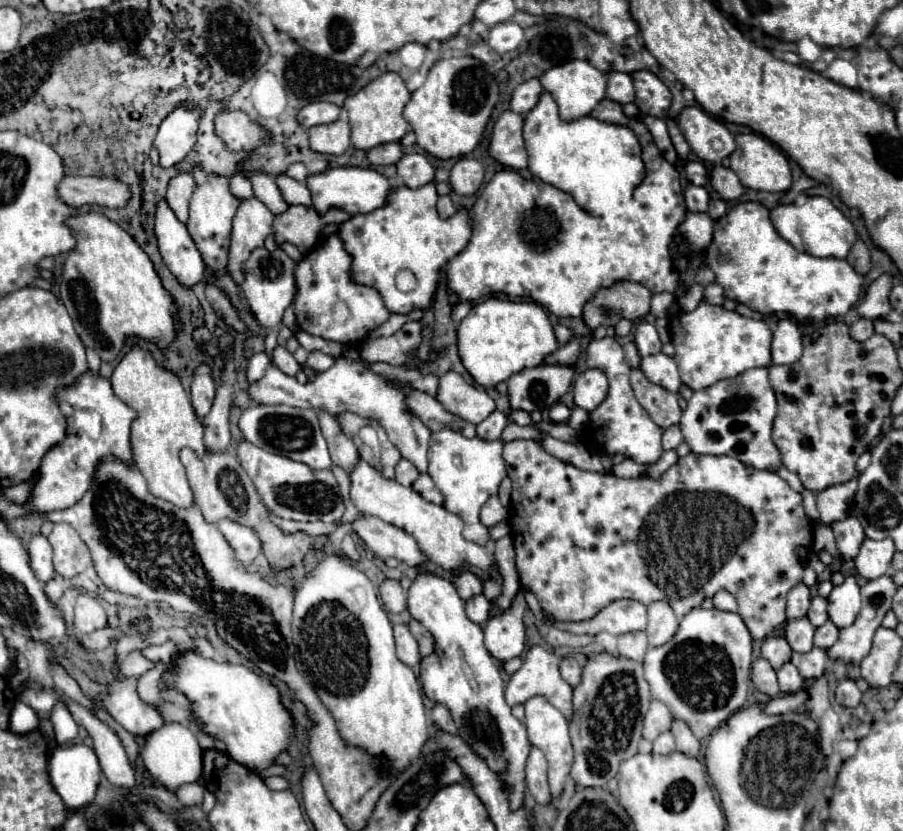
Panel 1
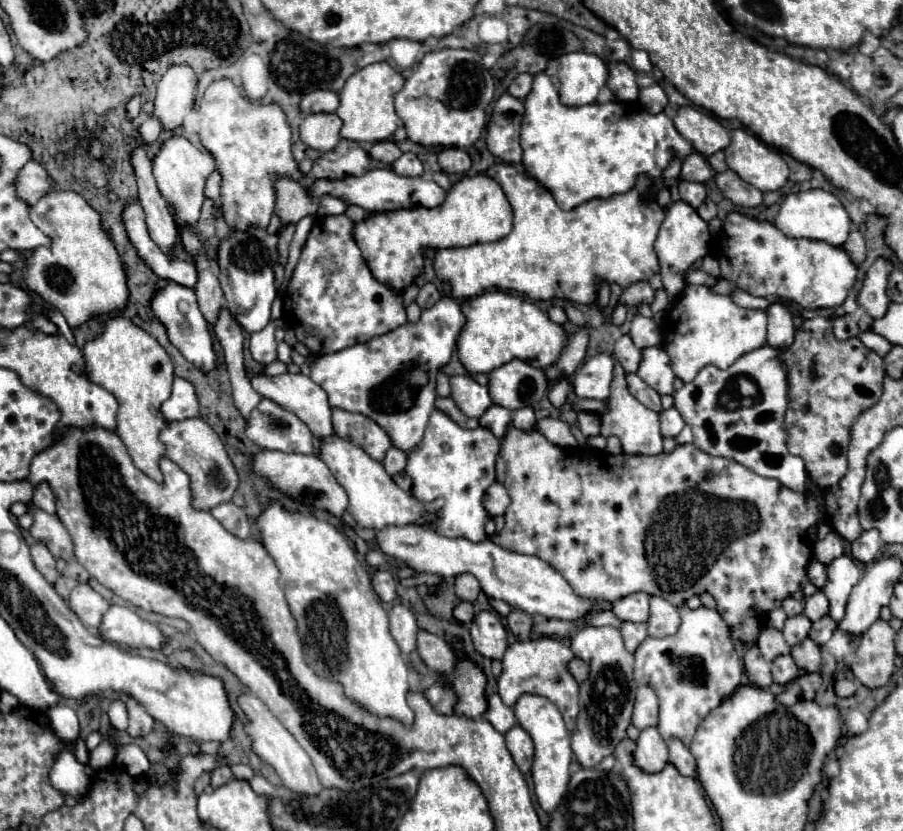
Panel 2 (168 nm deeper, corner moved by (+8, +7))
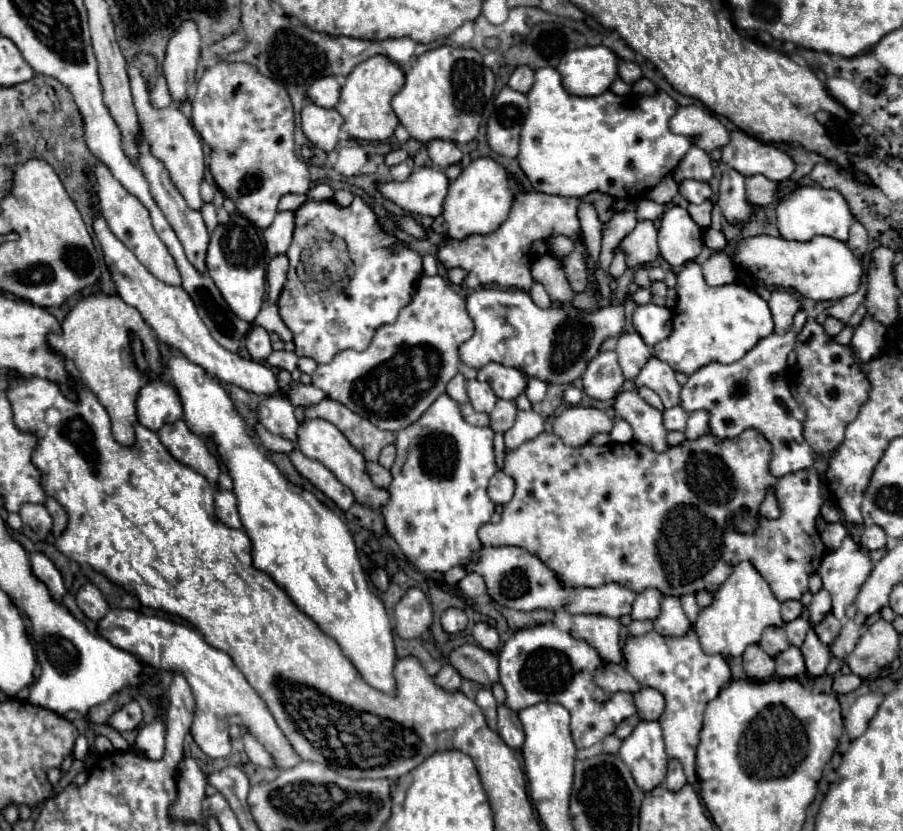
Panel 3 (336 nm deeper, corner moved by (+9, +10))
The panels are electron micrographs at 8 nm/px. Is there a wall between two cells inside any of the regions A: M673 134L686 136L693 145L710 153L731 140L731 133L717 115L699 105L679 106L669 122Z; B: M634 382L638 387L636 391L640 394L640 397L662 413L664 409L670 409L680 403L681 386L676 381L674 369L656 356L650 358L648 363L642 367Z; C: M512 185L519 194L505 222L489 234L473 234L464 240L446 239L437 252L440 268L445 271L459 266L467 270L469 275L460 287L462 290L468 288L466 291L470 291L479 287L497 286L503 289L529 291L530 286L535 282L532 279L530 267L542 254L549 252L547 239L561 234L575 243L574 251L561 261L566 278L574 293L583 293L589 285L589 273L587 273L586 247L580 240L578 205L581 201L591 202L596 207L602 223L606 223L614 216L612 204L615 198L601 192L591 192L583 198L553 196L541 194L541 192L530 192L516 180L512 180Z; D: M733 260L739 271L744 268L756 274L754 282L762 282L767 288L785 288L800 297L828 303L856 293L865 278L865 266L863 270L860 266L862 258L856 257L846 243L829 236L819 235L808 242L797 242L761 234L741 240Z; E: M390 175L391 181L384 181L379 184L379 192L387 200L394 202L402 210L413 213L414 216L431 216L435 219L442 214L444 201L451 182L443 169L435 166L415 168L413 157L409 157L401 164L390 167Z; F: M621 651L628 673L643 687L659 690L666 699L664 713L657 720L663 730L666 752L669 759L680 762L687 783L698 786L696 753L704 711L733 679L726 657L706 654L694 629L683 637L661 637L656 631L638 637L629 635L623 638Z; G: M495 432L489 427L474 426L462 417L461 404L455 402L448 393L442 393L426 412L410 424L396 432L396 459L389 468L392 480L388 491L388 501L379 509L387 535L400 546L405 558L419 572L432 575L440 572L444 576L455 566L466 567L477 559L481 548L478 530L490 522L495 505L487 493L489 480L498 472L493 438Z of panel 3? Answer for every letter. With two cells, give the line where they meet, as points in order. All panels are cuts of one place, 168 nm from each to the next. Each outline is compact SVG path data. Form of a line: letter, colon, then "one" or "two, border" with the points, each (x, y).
A: one
B: two, border (638, 388), (641, 385), (649, 387), (659, 397), (665, 408)
C: one
D: one
E: two, border (416, 168), (406, 179), (391, 181)
F: one
G: one

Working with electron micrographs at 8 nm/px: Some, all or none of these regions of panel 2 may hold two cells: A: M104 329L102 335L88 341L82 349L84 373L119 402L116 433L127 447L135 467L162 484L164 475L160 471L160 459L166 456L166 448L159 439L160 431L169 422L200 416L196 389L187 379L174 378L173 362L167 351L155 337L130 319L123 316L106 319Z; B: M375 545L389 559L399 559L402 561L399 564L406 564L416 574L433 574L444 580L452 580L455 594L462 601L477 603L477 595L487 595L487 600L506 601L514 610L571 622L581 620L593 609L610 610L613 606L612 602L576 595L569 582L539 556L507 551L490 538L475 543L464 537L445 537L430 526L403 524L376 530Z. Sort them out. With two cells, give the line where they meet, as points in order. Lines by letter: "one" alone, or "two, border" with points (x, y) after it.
A: two, border (174, 378), (171, 383), (170, 394), (159, 407), (162, 416), (168, 422)
B: two, border (453, 580), (458, 574), (468, 572), (476, 578), (482, 594)

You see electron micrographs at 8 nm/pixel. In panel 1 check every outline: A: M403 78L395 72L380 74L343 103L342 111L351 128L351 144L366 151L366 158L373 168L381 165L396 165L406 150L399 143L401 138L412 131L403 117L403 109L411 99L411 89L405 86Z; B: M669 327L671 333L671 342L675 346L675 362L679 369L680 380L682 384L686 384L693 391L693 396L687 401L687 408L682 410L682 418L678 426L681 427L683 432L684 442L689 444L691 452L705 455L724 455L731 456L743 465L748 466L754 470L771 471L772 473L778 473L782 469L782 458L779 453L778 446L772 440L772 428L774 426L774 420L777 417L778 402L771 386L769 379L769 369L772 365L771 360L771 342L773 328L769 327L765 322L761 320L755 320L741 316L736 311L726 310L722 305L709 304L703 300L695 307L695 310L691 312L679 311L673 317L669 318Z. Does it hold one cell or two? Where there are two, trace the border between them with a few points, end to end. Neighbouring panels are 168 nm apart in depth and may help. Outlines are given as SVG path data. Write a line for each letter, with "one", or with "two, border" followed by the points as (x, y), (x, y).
A: two, border (398, 142), (388, 141), (370, 147), (366, 151)
B: two, border (767, 367), (765, 365), (750, 367), (734, 377), (719, 379), (707, 387), (694, 391)

